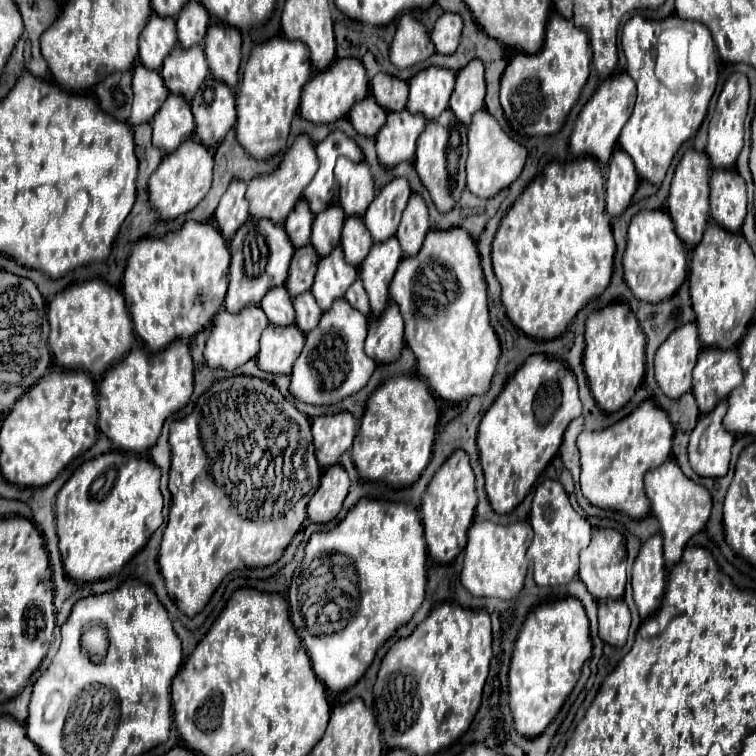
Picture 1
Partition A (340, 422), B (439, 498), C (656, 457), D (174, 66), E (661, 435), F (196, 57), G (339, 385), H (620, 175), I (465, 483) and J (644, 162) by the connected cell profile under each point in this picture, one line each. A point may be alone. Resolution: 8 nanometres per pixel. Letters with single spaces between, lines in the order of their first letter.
A
B I
C E
D F
G
H
J

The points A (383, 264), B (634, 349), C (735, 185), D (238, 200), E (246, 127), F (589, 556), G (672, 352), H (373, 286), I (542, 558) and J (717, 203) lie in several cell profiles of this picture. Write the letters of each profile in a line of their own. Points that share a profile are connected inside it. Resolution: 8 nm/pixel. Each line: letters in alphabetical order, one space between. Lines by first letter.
A H
B
C J
D
E
F
G
I

